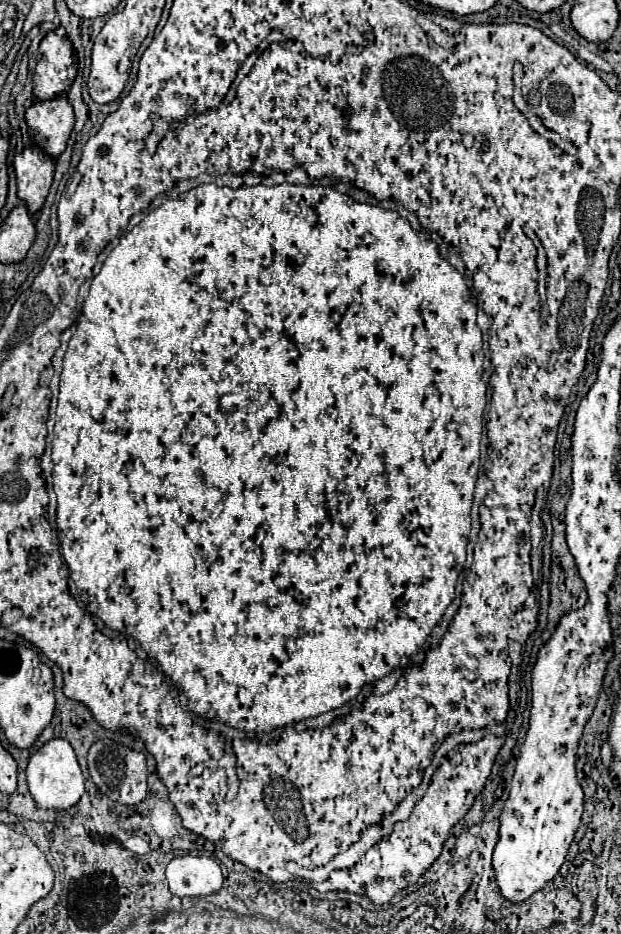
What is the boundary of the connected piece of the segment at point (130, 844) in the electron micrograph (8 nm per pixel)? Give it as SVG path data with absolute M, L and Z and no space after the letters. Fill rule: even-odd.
M139 834L130 836L130 838L124 843L118 843L138 856L145 856L145 854L152 851L147 841L144 838L141 838Z

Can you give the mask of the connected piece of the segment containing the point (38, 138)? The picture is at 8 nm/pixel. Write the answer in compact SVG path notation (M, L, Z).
M63 94L53 100L37 100L31 104L25 110L25 120L31 140L53 158L65 150L75 124L73 108Z

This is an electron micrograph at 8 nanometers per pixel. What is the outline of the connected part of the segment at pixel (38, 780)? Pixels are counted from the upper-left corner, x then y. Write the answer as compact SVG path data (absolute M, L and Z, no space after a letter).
M63 738L49 740L43 748L39 748L27 766L27 786L29 792L39 808L53 808L53 810L67 810L79 802L83 796L83 774L71 744Z

